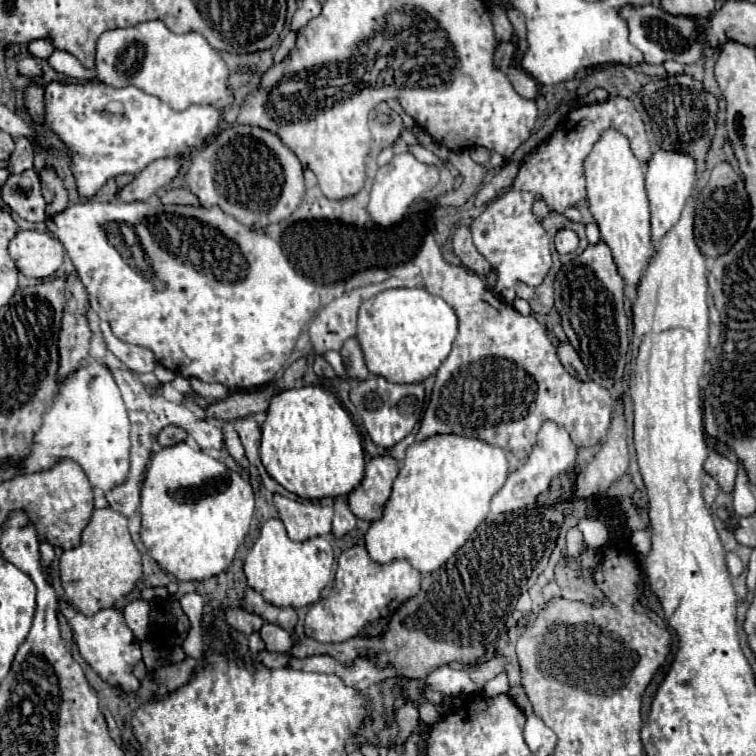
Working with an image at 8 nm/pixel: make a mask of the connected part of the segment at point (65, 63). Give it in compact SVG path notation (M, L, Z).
M55 49L55 51L49 55L47 63L49 63L55 71L59 71L59 73L63 73L63 75L67 75L67 77L73 77L73 79L93 79L93 77L95 77L95 71L93 71L93 69L81 67L81 63L79 63L73 55L69 55L67 51Z

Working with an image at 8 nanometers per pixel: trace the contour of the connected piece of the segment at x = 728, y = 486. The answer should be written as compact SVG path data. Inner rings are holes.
M711 451L709 457L703 463L703 469L719 483L723 491L733 491L735 485L735 473L737 473L737 463L729 461L725 455Z

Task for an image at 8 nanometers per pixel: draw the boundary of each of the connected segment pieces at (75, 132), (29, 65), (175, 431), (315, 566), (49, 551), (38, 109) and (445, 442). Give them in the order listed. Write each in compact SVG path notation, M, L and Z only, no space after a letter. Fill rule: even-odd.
M51 81L45 87L45 123L67 145L71 173L83 199L95 197L117 175L137 175L155 159L201 149L219 127L219 113L219 109L209 105L191 105L185 111L173 111L161 99L133 85L117 89L101 81Z
M25 57L19 61L19 73L29 79L37 79L41 75L41 67L37 65L37 61L33 57Z
M169 425L169 427L165 427L165 429L159 433L157 443L159 443L161 447L171 447L171 445L181 443L181 441L185 441L185 439L187 439L185 429L181 429L181 427L177 427L177 425Z
M269 519L265 521L265 525L261 527L259 539L255 541L253 549L249 551L247 559L245 559L245 575L247 575L247 583L251 589L255 589L257 593L263 595L265 601L277 605L277 607L307 607L319 601L323 587L331 581L333 577L333 547L325 537L313 537L307 539L303 543L295 543L287 537L287 531L283 527L283 523L279 519Z
M41 541L41 543L39 543L39 551L41 551L41 563L43 563L43 567L49 569L51 561L55 559L55 549L53 549L53 545L47 543L47 541Z
M29 83L25 89L25 109L37 125L43 125L43 87Z
M435 435L419 445L407 449L403 467L393 483L393 493L385 505L383 517L373 521L365 533L365 549L375 563L391 563L397 559L409 561L423 577L441 569L451 555L477 529L477 525L489 513L491 497L503 487L509 473L507 453L501 447L481 443L479 439L467 439L459 435Z

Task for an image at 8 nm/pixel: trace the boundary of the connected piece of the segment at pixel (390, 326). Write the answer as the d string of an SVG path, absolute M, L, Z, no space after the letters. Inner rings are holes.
M399 287L399 289L387 289L379 295L365 301L359 309L357 319L357 339L361 343L361 351L365 355L367 369L373 375L385 377L389 383L421 383L429 375L433 375L439 365L447 359L451 353L451 345L457 335L457 315L455 311L437 295L431 295L425 291L425 287Z

